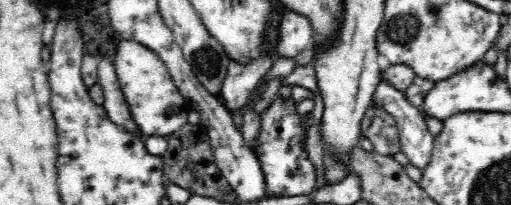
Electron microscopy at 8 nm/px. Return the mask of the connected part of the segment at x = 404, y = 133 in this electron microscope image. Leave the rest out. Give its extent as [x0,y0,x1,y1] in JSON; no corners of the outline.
[370,81,434,172]

